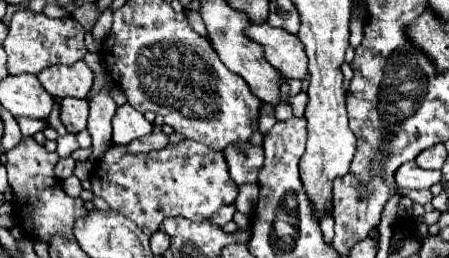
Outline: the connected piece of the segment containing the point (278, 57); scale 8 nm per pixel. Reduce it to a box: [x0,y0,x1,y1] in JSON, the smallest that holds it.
[245,22,307,80]

